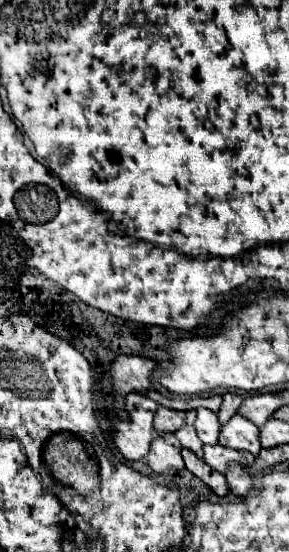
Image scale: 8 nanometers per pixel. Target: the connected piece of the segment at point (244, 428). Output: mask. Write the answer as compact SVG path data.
M240 414L232 416L232 420L222 426L220 446L246 450L246 452L252 452L254 456L262 450L260 440L258 440L258 428Z

